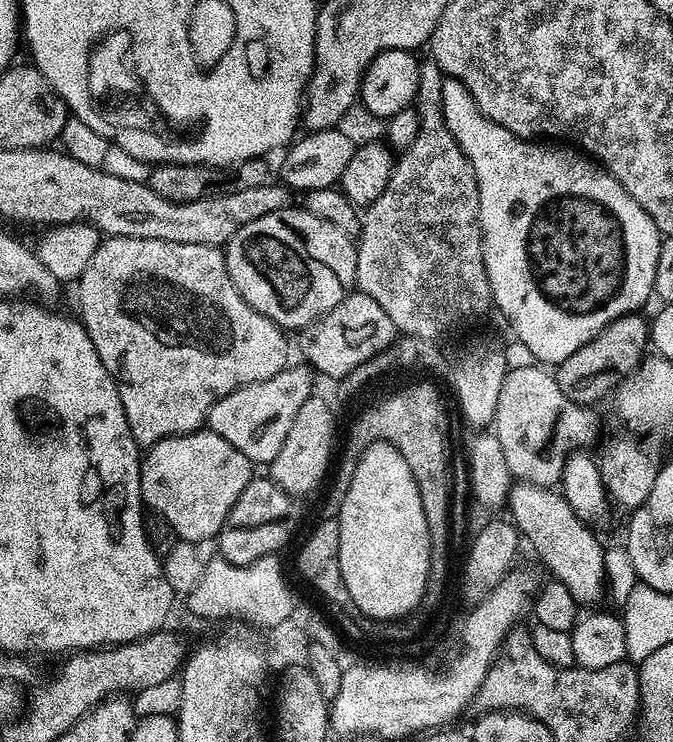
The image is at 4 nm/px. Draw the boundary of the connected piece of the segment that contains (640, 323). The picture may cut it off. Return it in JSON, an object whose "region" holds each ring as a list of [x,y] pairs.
{"region":[[[640,312],[626,313],[622,318],[607,324],[597,336],[590,338],[590,342],[586,342],[586,346],[578,346],[578,350],[574,350],[574,354],[570,354],[570,358],[555,365],[554,375],[565,398],[576,404],[592,406],[595,400],[602,399],[604,395],[605,399],[625,376],[629,376],[638,367],[650,348],[650,324],[647,319],[643,320],[642,317]]]}

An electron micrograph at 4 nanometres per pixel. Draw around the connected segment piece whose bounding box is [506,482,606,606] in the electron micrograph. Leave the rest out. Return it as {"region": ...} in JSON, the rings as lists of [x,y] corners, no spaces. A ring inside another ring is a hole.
{"region":[[[513,483],[510,494],[508,495],[507,511],[510,513],[510,519],[516,526],[516,531],[526,541],[530,547],[536,551],[538,559],[542,560],[546,567],[549,568],[551,579],[562,582],[562,586],[566,586],[566,590],[570,590],[570,594],[574,594],[577,605],[592,604],[588,606],[596,606],[600,599],[605,599],[606,585],[604,583],[604,549],[605,545],[600,544],[600,540],[591,532],[589,525],[578,518],[578,514],[574,514],[574,510],[570,506],[570,502],[566,502],[563,491],[557,490],[555,487],[543,488],[542,486],[534,486],[533,484]]]}

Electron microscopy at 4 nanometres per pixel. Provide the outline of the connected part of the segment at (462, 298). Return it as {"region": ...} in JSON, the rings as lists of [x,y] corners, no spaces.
{"region":[[[435,62],[421,63],[418,90],[414,101],[414,107],[420,119],[418,138],[414,138],[413,144],[404,152],[399,153],[398,159],[392,165],[390,178],[386,182],[386,190],[382,190],[382,194],[378,194],[376,201],[368,205],[363,213],[358,243],[356,244],[356,288],[370,298],[374,298],[374,302],[378,302],[378,306],[382,306],[382,310],[386,310],[386,315],[390,317],[390,322],[394,322],[397,333],[406,336],[417,336],[435,342],[440,340],[439,336],[446,335],[451,328],[456,328],[459,324],[474,319],[475,316],[484,316],[487,314],[488,308],[493,307],[490,282],[486,278],[486,266],[482,258],[478,178],[474,174],[474,166],[458,146],[454,134],[450,134],[450,130],[446,126],[446,118],[442,114],[442,86],[445,79],[444,73],[441,72]]]}

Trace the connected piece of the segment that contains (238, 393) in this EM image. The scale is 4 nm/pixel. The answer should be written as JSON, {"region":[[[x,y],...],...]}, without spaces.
{"region":[[[289,366],[274,374],[274,378],[243,384],[238,390],[226,394],[226,398],[214,402],[208,411],[207,431],[218,434],[218,438],[226,438],[226,442],[230,442],[234,450],[242,450],[253,465],[271,465],[272,460],[278,458],[278,450],[282,450],[282,442],[286,442],[286,433],[290,431],[302,402],[314,395],[313,373],[304,368]]]}

